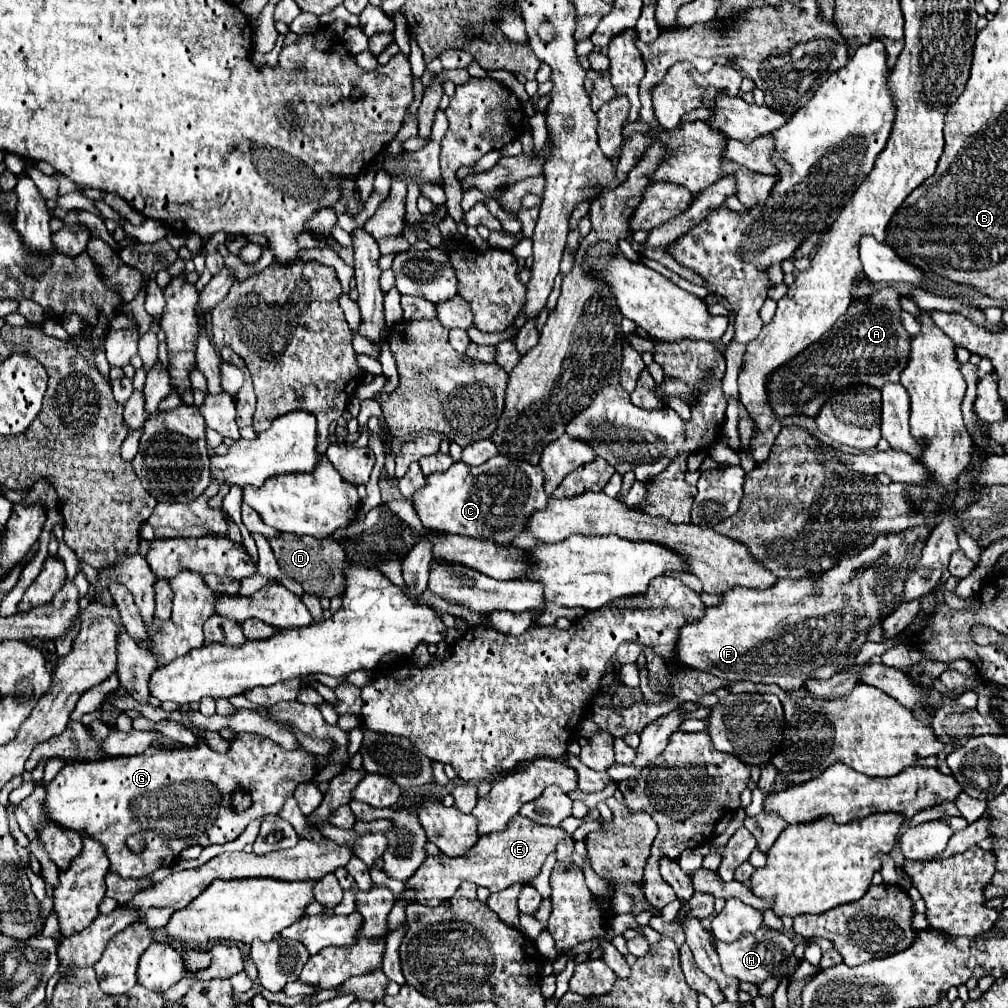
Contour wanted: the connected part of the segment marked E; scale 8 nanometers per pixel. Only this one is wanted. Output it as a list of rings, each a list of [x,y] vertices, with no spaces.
[[[514,816],[506,830],[490,836],[482,836],[474,848],[470,848],[468,856],[462,856],[458,860],[446,858],[446,856],[426,856],[422,866],[416,870],[412,878],[406,880],[406,888],[416,888],[416,902],[438,906],[444,900],[448,900],[458,884],[462,880],[470,880],[476,886],[486,886],[490,892],[500,892],[516,882],[528,882],[534,880],[540,874],[540,868],[546,860],[546,856],[554,854],[556,844],[562,840],[572,838],[566,830],[558,828],[542,828],[540,824],[534,824],[532,820],[526,820],[524,816]]]

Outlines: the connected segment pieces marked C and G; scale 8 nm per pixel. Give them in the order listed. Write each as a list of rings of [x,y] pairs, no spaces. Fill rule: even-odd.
[[[502,454],[480,466],[454,462],[448,470],[434,472],[426,478],[426,488],[414,496],[414,508],[426,530],[512,544],[512,538],[522,532],[530,512],[546,508],[548,504],[548,494],[544,492],[542,482],[544,476],[540,466],[512,460]]]
[[[298,700],[278,702],[272,708],[268,708],[268,718],[276,720],[282,728],[296,726],[296,730],[316,740],[332,740],[332,752],[326,756],[316,756],[304,750],[300,744],[296,750],[284,750],[280,744],[276,744],[266,736],[240,732],[230,740],[228,750],[224,754],[212,750],[204,738],[198,738],[196,746],[182,746],[182,748],[152,746],[146,748],[146,752],[134,756],[114,756],[114,760],[92,760],[80,764],[74,762],[74,764],[66,764],[56,774],[56,778],[50,784],[46,784],[46,804],[44,804],[46,816],[66,828],[74,828],[78,832],[86,830],[94,838],[98,838],[98,842],[102,842],[108,852],[108,858],[112,862],[112,872],[126,880],[144,878],[158,868],[172,866],[178,860],[178,854],[186,846],[212,846],[212,844],[224,844],[236,840],[250,824],[250,820],[280,812],[286,798],[294,794],[294,788],[300,782],[310,782],[320,772],[318,766],[320,760],[324,760],[324,766],[330,766],[332,762],[340,764],[342,770],[348,768],[350,764],[348,734],[338,726],[330,726],[322,718],[316,706],[302,704]],[[238,788],[248,792],[252,798],[252,806],[244,812],[238,812],[232,804],[234,792]],[[138,832],[144,832],[144,842],[146,842],[144,852],[140,854],[130,852],[130,848],[126,846],[126,838]]]

